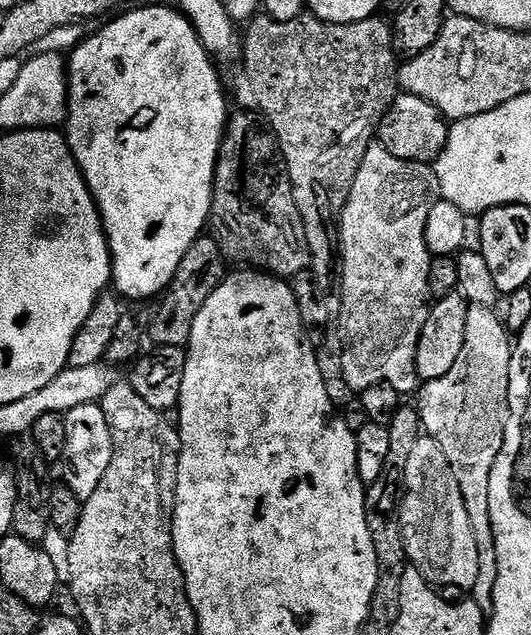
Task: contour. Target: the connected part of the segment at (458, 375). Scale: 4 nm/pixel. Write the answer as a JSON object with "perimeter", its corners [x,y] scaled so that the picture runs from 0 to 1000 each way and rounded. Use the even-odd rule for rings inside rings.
{"perimeter":[[[900,479],[883,480],[879,528],[872,532],[872,551],[864,551],[857,576],[849,576],[849,583],[842,583],[834,595],[798,600],[783,625],[787,630],[782,631],[785,649],[793,654],[798,685],[812,687],[819,696],[827,696],[834,715],[842,715],[842,728],[849,728],[857,740],[864,772],[872,772],[872,797],[879,797],[879,816],[887,816],[887,835],[895,835],[895,860],[902,860],[902,906],[895,910],[887,939],[898,950],[893,953],[915,967],[928,961],[932,910],[940,910],[932,835],[925,828],[925,740],[932,740],[932,721],[940,721],[940,709],[947,709],[951,672],[959,663],[959,591],[968,551],[953,506],[945,499],[942,504],[936,494],[925,485],[911,485]]]}

